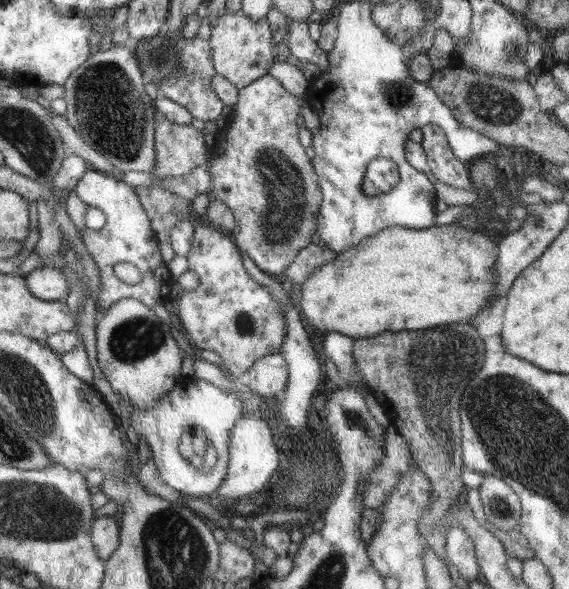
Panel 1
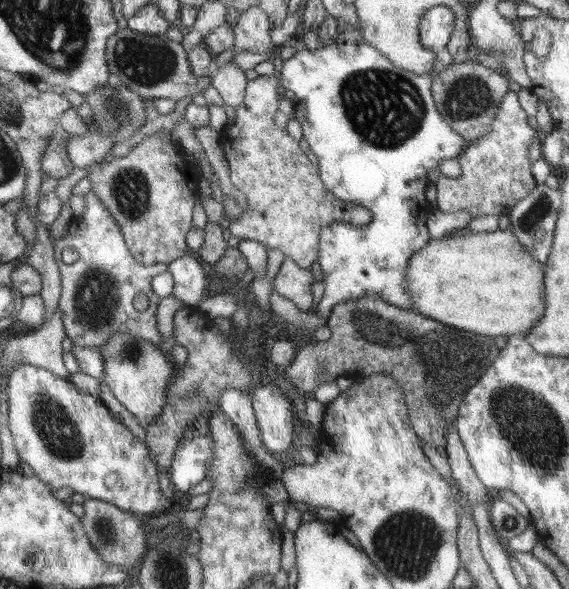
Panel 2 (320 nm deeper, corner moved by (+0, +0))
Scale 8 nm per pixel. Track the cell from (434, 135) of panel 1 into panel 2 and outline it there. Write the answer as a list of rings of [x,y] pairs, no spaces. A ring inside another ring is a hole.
[[[508,90],[502,98],[491,129],[468,146],[457,156],[462,169],[458,178],[445,174],[438,177],[436,203],[434,208],[446,214],[465,210],[471,218],[484,215],[508,214],[511,208],[537,185],[530,171],[529,148],[535,137],[535,130],[528,125],[528,115],[519,103],[517,92]]]

